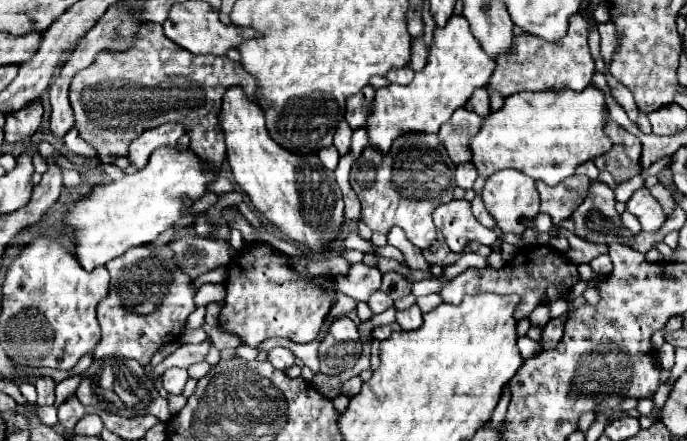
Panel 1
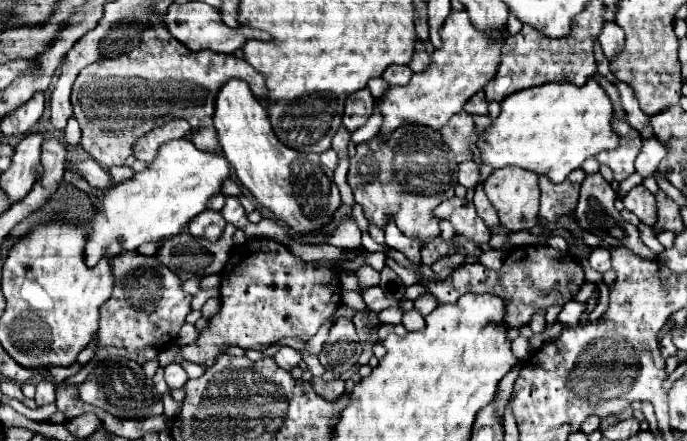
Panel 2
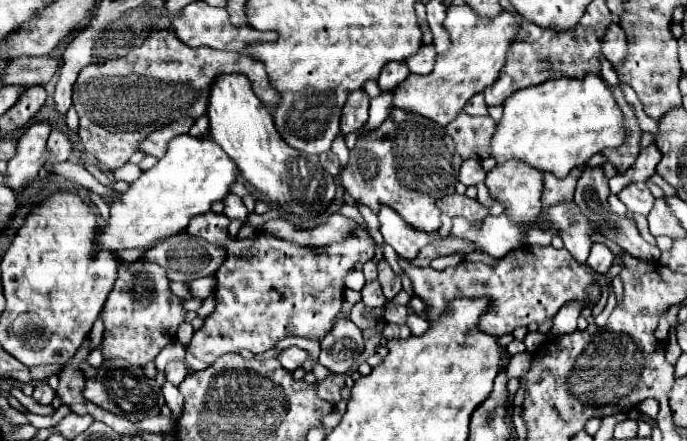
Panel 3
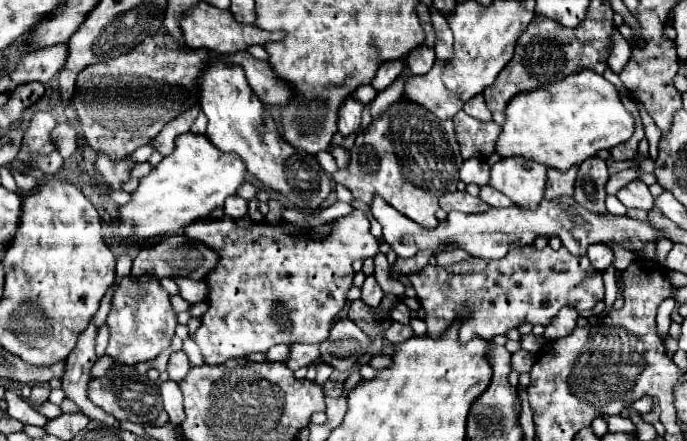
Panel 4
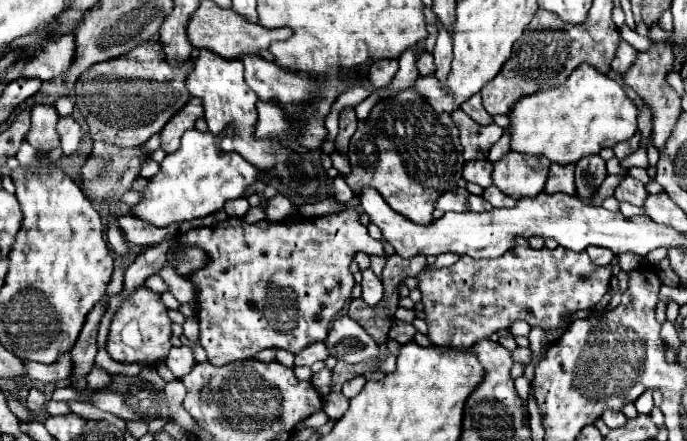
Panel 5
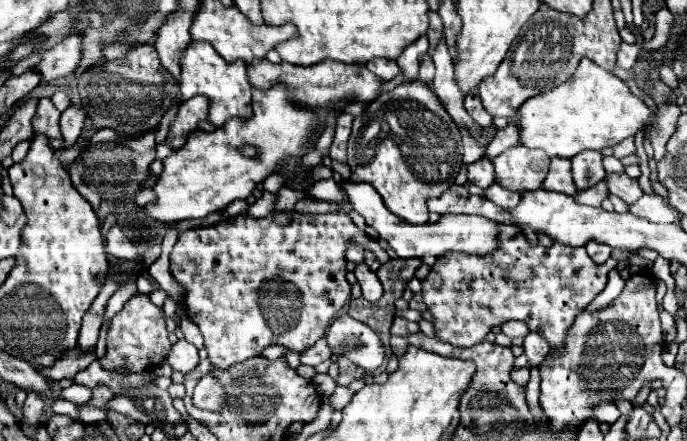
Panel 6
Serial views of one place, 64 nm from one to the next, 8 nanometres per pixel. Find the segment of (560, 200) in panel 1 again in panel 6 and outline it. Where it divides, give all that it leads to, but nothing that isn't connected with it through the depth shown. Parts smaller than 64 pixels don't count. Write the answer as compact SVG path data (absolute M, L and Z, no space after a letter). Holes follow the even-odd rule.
M552 160L550 162L550 172L542 184L546 190L554 190L554 192L562 192L568 196L574 196L578 192L574 180L572 180L572 172L570 172L570 160Z

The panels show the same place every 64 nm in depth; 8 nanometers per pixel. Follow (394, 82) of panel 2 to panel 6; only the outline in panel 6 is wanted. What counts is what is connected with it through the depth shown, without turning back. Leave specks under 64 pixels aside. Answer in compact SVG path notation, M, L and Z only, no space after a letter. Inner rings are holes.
M370 60L366 66L368 66L370 72L374 72L384 82L392 80L398 74L398 70L400 70L394 60Z

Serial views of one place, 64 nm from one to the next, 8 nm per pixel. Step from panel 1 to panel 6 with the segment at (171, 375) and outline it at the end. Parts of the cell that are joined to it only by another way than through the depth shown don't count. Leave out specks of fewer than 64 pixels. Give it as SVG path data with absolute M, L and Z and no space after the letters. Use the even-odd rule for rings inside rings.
M178 340L178 342L172 344L172 348L170 348L168 364L170 364L174 370L180 370L180 372L190 372L190 370L194 370L196 364L198 364L198 350L196 350L196 346L192 346L192 344L186 342L186 340Z

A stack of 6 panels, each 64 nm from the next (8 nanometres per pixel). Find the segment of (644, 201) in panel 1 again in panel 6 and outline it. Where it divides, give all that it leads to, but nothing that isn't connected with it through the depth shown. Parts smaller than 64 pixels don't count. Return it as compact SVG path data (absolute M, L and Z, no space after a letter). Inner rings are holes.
M608 174L604 178L604 182L608 184L610 194L622 198L626 204L634 204L644 192L640 190L638 182L634 178L630 178L628 174Z

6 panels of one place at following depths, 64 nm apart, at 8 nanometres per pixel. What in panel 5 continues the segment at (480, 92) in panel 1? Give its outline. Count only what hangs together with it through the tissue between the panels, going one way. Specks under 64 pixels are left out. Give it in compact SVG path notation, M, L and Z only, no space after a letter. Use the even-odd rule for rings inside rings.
M476 94L476 96L472 96L472 100L466 100L462 106L460 106L474 122L478 122L478 124L482 124L482 126L486 126L486 124L492 124L492 116L484 110L484 106L482 106L482 98L480 98L480 94Z

